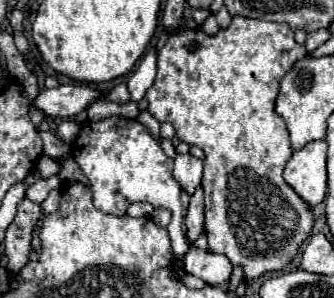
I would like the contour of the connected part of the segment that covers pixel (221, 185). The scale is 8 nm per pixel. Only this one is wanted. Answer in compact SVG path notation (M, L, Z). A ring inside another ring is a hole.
M234 16L230 26L214 36L198 28L186 28L170 36L158 52L158 72L146 92L148 112L158 122L170 122L182 142L204 150L202 188L206 194L204 232L208 236L208 250L228 256L234 268L240 266L244 270L244 282L286 268L296 258L298 248L310 238L314 226L312 208L282 178L292 148L288 128L282 116L274 112L280 80L306 54L306 48L294 42L290 26Z

